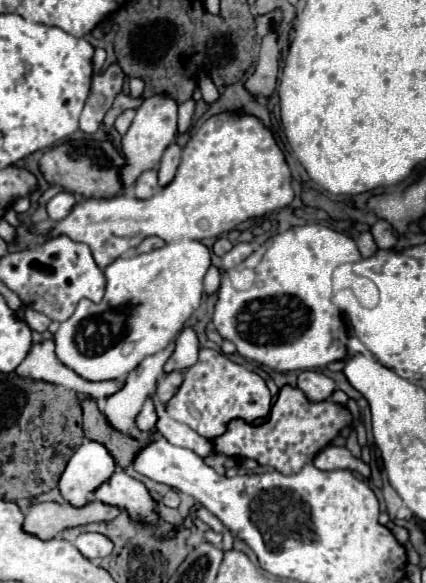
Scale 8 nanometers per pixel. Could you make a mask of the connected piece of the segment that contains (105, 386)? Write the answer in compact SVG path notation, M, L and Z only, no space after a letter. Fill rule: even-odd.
M52 341L34 343L32 349L28 351L26 359L20 363L20 367L16 367L16 373L22 377L36 379L36 381L48 381L54 385L62 385L76 393L86 393L94 399L108 397L122 387L120 381L100 381L100 383L84 381L72 369L68 369L66 365L62 365L58 361L58 357L54 355Z

